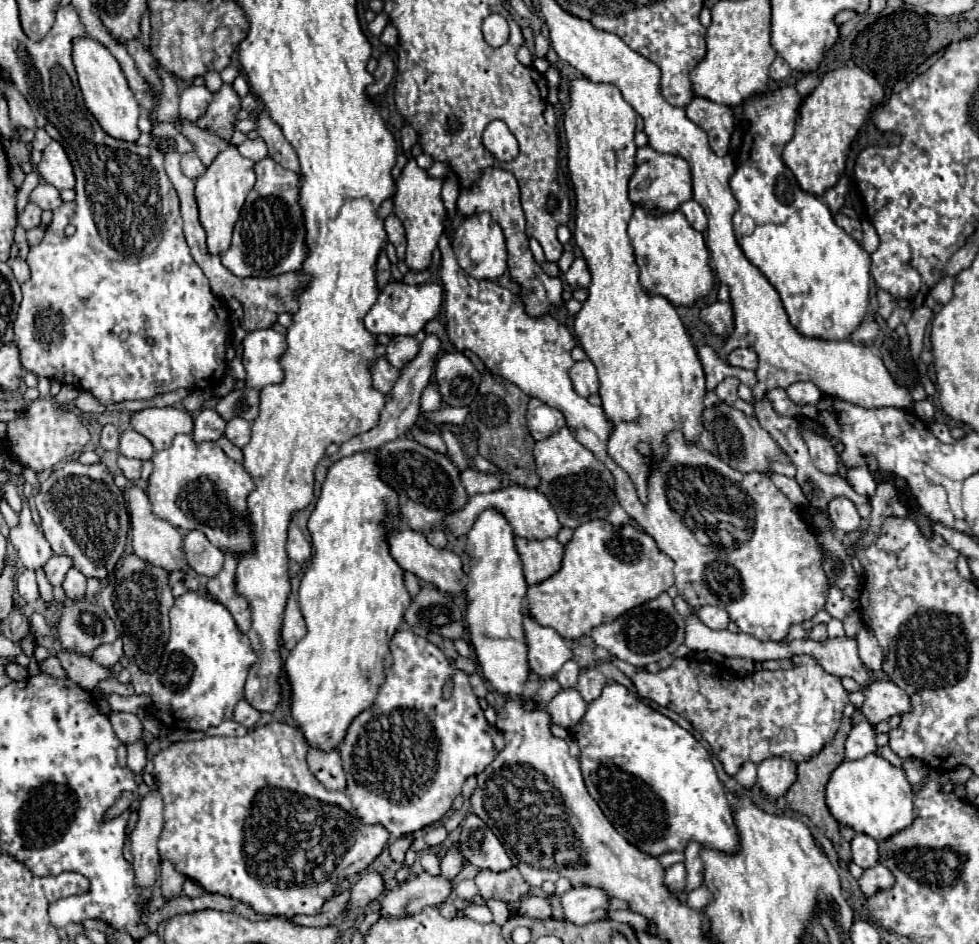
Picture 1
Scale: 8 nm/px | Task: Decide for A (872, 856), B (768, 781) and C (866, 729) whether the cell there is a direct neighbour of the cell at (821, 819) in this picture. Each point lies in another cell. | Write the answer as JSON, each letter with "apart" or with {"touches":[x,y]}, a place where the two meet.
{"A":{"touches":[851,851]},"B":{"touches":[794,781]},"C":{"touches":[846,739]}}

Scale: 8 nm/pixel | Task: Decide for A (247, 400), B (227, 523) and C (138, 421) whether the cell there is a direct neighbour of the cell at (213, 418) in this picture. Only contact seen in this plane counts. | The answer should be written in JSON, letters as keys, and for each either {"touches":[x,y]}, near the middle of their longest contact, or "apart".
{"A":{"touches":[220,415]},"B":{"touches":[202,441]},"C":{"touches":[193,425]}}

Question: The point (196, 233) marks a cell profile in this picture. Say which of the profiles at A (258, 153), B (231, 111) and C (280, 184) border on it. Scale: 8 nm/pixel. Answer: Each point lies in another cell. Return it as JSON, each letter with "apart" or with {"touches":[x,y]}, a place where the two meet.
{"A":"apart","B":"apart","C":{"touches":[252,276]}}

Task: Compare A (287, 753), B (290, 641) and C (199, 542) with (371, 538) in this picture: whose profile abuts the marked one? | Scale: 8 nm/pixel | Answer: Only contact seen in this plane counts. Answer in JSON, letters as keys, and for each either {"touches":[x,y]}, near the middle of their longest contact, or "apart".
{"A":{"touches":[304,735]},"B":{"touches":[304,622]},"C":"apart"}

